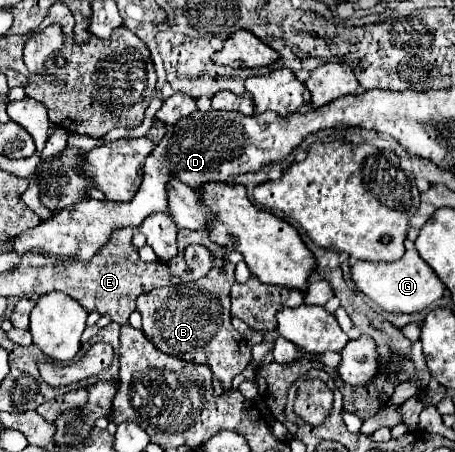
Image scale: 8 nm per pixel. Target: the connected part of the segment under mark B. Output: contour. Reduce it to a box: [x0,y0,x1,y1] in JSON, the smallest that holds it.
[137,231,253,389]

